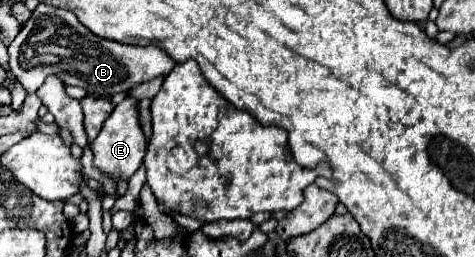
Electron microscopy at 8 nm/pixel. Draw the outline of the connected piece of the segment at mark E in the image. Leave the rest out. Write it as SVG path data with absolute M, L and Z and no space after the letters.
M125 97L115 107L115 111L107 117L107 121L103 123L101 133L91 143L91 149L93 149L93 155L95 155L95 167L101 169L113 181L117 181L117 177L129 179L143 163L143 155L145 155L145 149L147 149L147 139L143 135L141 123L139 123L137 103L139 101L135 97Z

